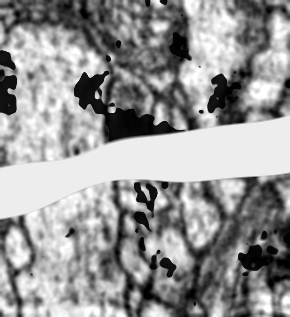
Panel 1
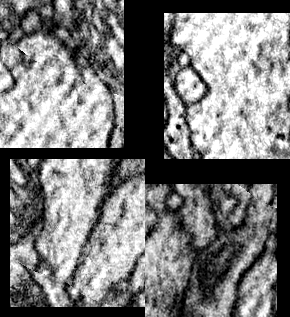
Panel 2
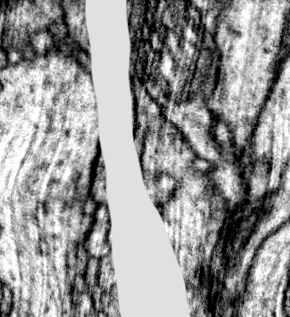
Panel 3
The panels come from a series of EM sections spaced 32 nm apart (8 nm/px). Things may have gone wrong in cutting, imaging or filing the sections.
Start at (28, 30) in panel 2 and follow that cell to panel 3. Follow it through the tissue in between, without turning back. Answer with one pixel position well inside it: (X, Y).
(41, 42)

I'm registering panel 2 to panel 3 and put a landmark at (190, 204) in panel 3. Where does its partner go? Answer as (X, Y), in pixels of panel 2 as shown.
(163, 240)

